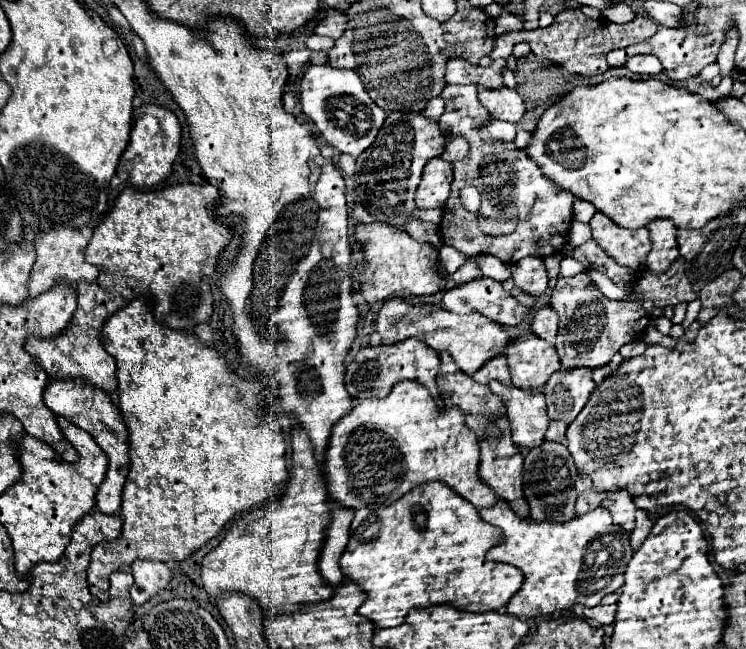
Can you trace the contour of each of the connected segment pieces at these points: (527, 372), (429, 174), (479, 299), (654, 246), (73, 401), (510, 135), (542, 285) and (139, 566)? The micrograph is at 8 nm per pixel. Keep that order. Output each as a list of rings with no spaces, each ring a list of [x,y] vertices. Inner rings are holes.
[[[523,332],[513,338],[505,350],[511,382],[519,388],[533,388],[541,392],[545,380],[561,368],[557,350],[533,332]]]
[[[433,158],[427,162],[421,182],[415,190],[417,208],[443,208],[445,200],[451,192],[453,166],[441,158]]]
[[[487,276],[445,290],[441,308],[459,314],[479,312],[491,318],[493,322],[507,324],[507,326],[521,324],[523,316],[529,310],[527,306],[521,306],[507,290],[503,290],[501,282],[491,280]]]
[[[659,218],[647,224],[651,232],[651,252],[647,256],[647,268],[661,272],[679,256],[677,248],[677,228],[671,220]]]
[[[51,380],[45,388],[43,400],[45,400],[45,406],[49,410],[53,410],[57,416],[67,418],[69,422],[73,422],[81,430],[89,432],[91,438],[103,448],[103,452],[109,458],[109,468],[107,468],[107,476],[105,476],[103,484],[99,486],[99,492],[97,492],[97,508],[103,514],[119,514],[123,486],[125,486],[129,466],[131,466],[129,432],[127,432],[127,426],[123,422],[119,408],[111,402],[109,394],[99,392],[97,388],[93,388],[85,382],[77,382],[77,380]]]
[[[489,118],[487,122],[483,122],[479,126],[479,136],[487,142],[487,144],[497,144],[497,142],[513,142],[515,140],[515,124],[511,122],[503,122],[497,118]]]
[[[525,256],[521,262],[511,264],[511,276],[515,280],[515,286],[525,290],[531,296],[539,296],[547,288],[547,274],[543,262],[539,262],[537,256]]]
[[[141,560],[131,566],[131,572],[135,578],[135,584],[131,586],[131,600],[137,606],[155,598],[171,582],[171,570],[163,562]]]

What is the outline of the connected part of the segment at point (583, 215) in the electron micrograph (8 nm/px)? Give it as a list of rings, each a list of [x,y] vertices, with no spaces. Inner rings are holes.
[[[575,198],[573,202],[573,218],[579,220],[579,222],[589,222],[595,214],[595,206],[591,206],[589,202],[583,202],[581,198]]]

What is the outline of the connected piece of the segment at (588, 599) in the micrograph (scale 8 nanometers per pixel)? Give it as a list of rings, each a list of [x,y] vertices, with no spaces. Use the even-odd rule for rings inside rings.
[[[497,500],[489,508],[479,508],[479,516],[503,532],[503,540],[487,552],[487,560],[513,564],[525,574],[521,590],[507,604],[509,614],[529,618],[553,614],[555,608],[567,610],[577,602],[583,606],[597,606],[605,594],[615,592],[623,584],[625,564],[631,560],[633,548],[629,544],[629,534],[615,524],[611,512],[601,506],[569,522],[535,522],[517,516],[505,500]],[[585,572],[591,572],[589,578],[593,576],[593,592],[581,592]]]

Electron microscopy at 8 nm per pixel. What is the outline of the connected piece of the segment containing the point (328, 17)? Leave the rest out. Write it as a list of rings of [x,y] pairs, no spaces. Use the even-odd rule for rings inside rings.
[[[327,8],[325,12],[325,18],[313,28],[315,34],[323,34],[323,36],[329,36],[329,38],[339,38],[343,34],[343,30],[347,28],[347,20],[345,20],[345,14],[335,10],[335,8]]]

